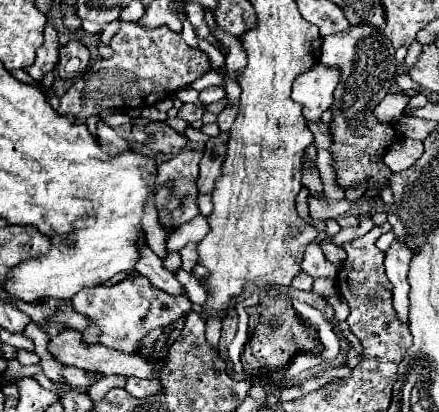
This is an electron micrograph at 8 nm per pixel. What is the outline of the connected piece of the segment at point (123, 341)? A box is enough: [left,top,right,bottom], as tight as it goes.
[72,271,192,353]

